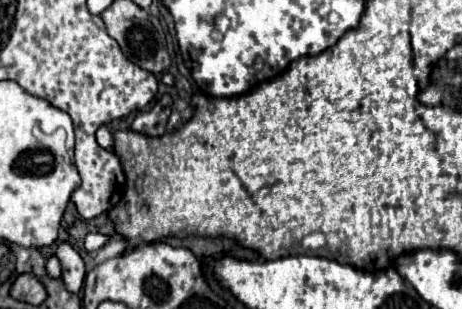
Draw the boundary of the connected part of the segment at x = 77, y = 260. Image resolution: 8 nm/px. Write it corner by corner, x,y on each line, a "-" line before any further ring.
58,243
56,257
62,263
62,281
66,283
66,289
70,293
78,293
84,285
84,275
86,275
82,257
68,243

